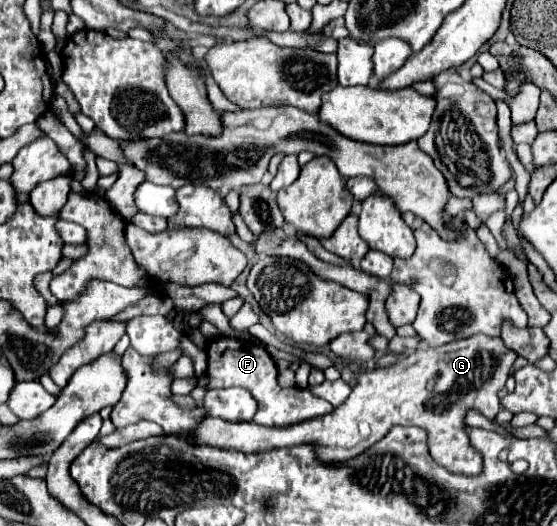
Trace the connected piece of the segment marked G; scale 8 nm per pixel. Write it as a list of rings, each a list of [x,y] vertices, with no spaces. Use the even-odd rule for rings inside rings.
[[[478,334],[474,338],[456,340],[438,348],[416,350],[388,368],[370,368],[360,372],[344,406],[336,408],[324,418],[314,418],[312,422],[300,422],[296,426],[276,430],[254,422],[224,422],[208,416],[198,422],[196,432],[176,436],[192,444],[238,450],[244,454],[312,444],[320,462],[338,464],[364,454],[370,446],[382,440],[394,424],[420,426],[428,432],[428,450],[436,464],[444,466],[452,474],[474,478],[482,474],[482,454],[468,440],[466,414],[468,410],[478,410],[486,418],[496,416],[500,410],[498,392],[506,386],[516,358],[518,354],[506,348],[500,338]],[[430,380],[434,380],[432,390],[428,390]]]

